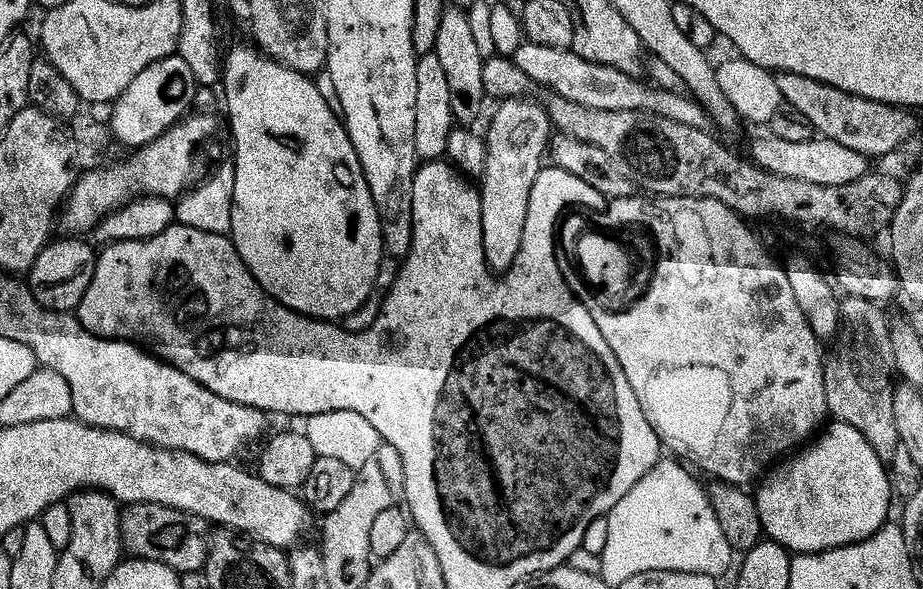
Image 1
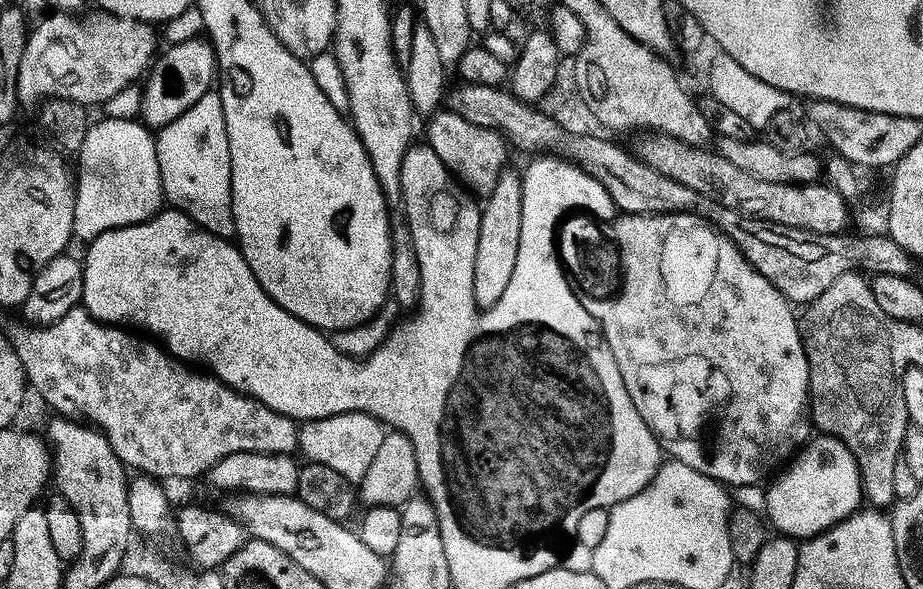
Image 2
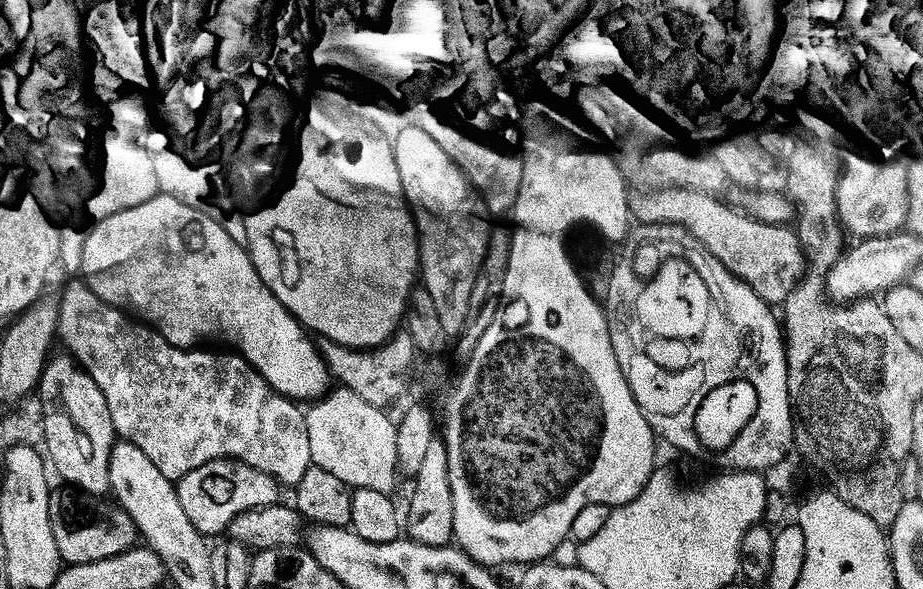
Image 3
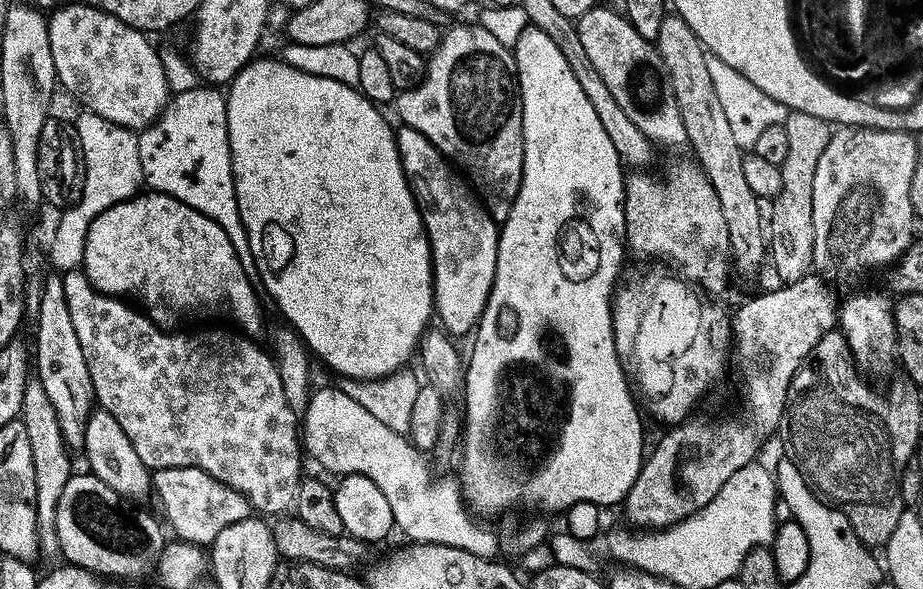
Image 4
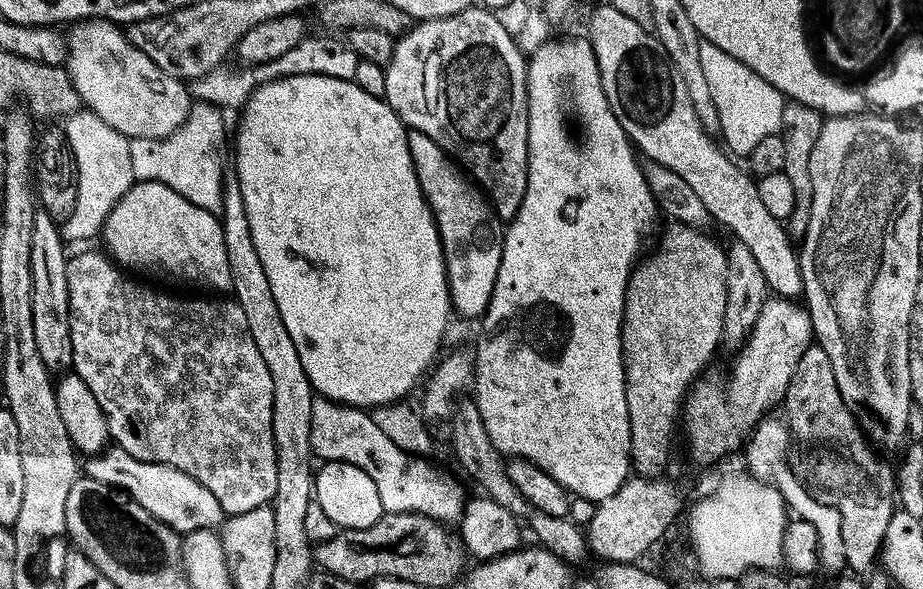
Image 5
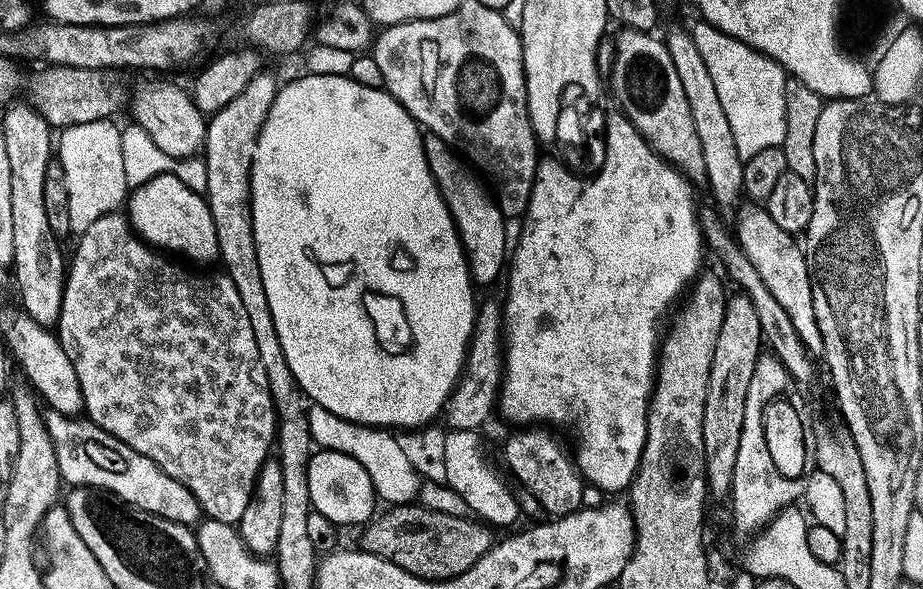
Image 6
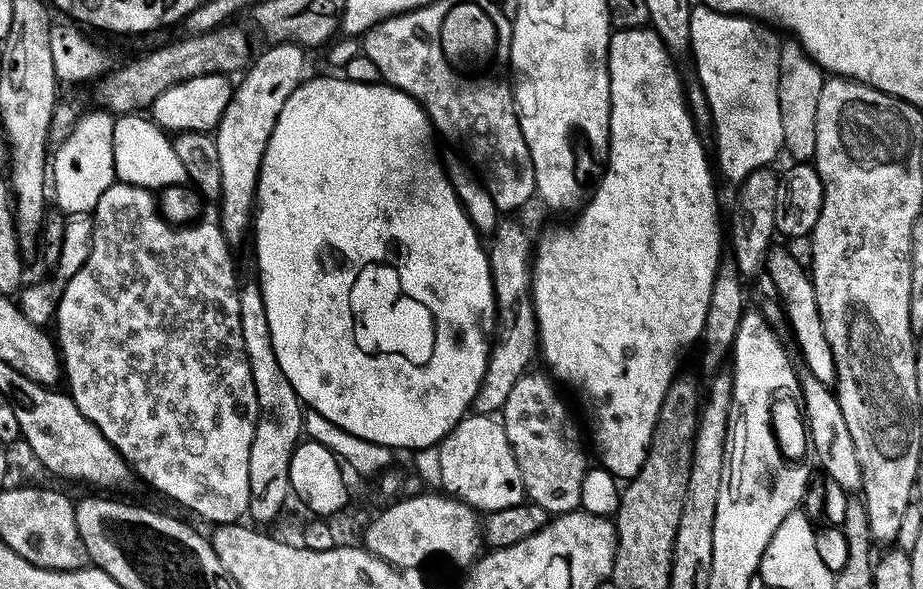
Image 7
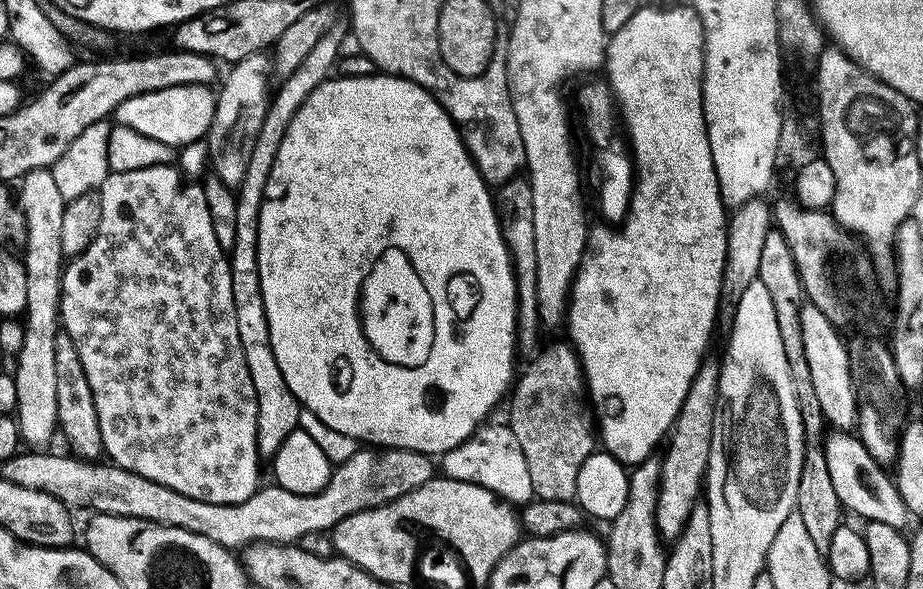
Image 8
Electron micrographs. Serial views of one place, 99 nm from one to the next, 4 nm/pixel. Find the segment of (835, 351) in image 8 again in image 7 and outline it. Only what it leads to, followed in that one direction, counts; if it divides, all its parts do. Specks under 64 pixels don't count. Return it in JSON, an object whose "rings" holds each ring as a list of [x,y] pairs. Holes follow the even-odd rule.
{"rings":[[[773,247],[767,254],[766,272],[776,287],[775,295],[784,307],[785,318],[788,320],[791,339],[796,339],[800,356],[804,359],[806,370],[818,378],[819,382],[832,386],[836,383],[836,367],[834,354],[830,350],[830,342],[826,342],[826,330],[822,326],[820,307],[816,291],[812,285],[812,277],[784,248]]]}

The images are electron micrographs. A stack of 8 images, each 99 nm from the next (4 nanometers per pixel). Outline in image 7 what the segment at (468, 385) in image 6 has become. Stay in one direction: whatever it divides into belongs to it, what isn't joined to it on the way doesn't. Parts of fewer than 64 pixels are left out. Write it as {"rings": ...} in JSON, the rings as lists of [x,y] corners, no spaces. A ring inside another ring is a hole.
{"rings":[[[500,218],[496,228],[490,233],[490,247],[487,249],[488,265],[496,299],[496,339],[488,353],[487,370],[484,382],[479,384],[478,394],[473,400],[473,411],[491,415],[501,411],[510,394],[511,387],[521,374],[529,369],[528,359],[538,352],[536,335],[536,311],[532,309],[532,265],[534,240],[519,224],[516,218]]]}

